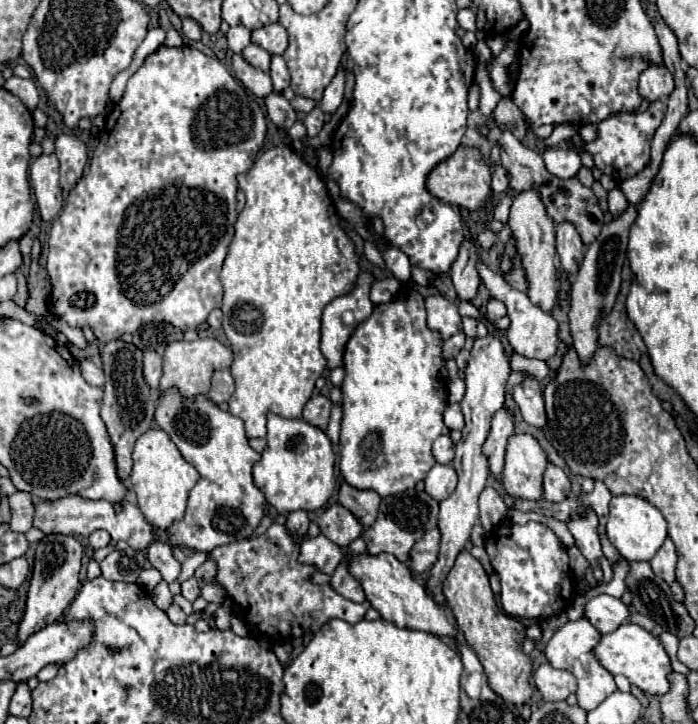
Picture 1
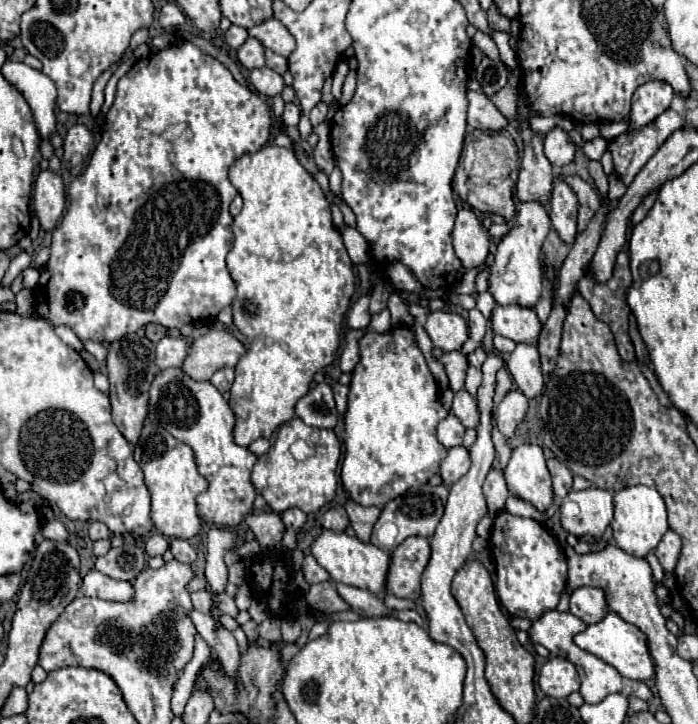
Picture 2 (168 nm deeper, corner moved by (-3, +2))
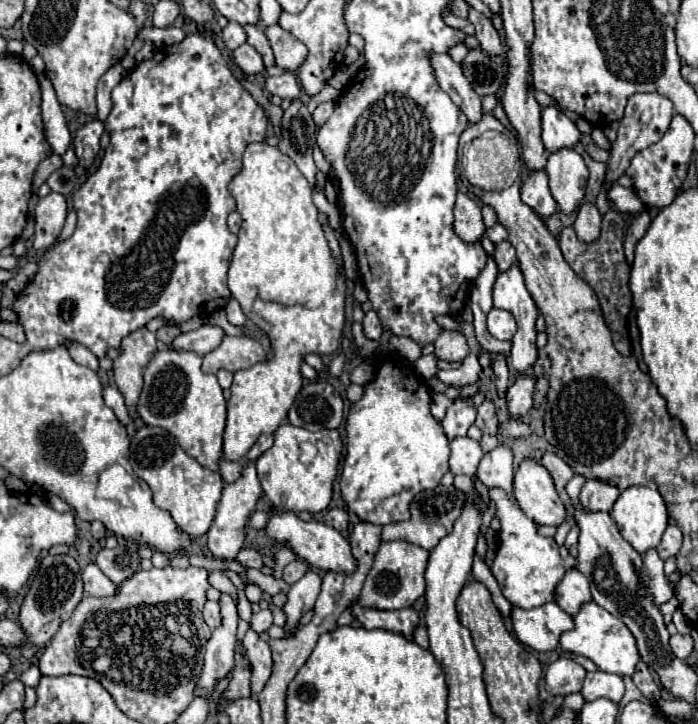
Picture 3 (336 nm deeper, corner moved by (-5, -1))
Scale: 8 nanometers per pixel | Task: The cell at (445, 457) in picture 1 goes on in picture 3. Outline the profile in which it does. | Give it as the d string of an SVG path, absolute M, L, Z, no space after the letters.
M458 396L450 404L450 408L446 410L446 416L442 420L446 438L466 436L466 430L474 424L474 420L476 420L476 406L472 402L472 396L468 396L468 398Z

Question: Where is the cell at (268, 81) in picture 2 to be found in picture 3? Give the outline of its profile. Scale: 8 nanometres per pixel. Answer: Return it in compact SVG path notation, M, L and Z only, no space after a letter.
M284 72L282 76L274 76L274 78L266 78L266 90L270 94L280 96L282 100L296 100L302 92L302 86L296 78L296 74L292 72Z

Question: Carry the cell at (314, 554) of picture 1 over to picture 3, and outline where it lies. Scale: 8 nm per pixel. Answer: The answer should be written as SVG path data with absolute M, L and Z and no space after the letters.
M310 570L308 574L304 574L292 588L290 592L286 594L288 600L286 604L282 606L282 612L286 616L286 624L284 624L284 630L286 630L286 636L292 636L292 628L300 626L300 618L314 608L314 602L320 594L320 586L322 586L322 578L318 572Z

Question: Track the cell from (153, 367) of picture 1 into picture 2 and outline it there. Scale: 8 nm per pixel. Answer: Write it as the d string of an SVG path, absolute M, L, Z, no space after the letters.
M164 337L156 345L156 365L160 371L180 367L188 351L188 343L182 337Z

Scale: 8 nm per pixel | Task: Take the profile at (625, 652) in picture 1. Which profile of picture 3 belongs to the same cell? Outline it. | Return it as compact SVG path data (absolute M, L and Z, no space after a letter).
M590 600L580 606L578 614L574 614L572 620L574 620L574 628L560 634L560 648L564 652L586 656L604 672L612 672L618 676L632 676L634 674L634 668L640 660L640 654L638 654L636 640L634 640L632 632L626 628L626 624L620 618L612 616L608 610L604 610L594 600Z

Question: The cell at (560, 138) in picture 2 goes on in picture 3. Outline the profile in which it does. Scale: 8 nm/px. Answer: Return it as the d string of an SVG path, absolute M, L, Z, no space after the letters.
M554 104L542 110L542 142L548 152L556 148L574 148L580 140L576 124Z

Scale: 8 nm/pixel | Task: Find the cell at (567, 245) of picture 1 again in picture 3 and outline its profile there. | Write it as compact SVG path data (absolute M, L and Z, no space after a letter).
M560 148L548 154L546 172L558 210L564 214L574 212L584 198L588 180L588 166L584 164L584 158L574 148Z

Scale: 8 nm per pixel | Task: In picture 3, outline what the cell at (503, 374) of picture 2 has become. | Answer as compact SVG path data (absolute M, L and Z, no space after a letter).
M484 400L480 406L478 406L478 416L476 416L476 422L474 422L482 434L498 434L498 416L496 416L496 410L494 410L494 404L490 400Z

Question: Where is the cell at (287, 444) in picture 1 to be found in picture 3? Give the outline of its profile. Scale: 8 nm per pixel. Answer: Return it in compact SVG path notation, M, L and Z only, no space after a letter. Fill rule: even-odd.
M282 424L274 432L274 444L270 450L266 450L258 460L258 476L262 482L262 490L272 502L272 506L280 510L292 510L292 512L322 512L332 498L332 482L338 472L338 460L342 454L342 440L338 430L324 430L324 432L308 432L306 428L296 428L292 424ZM300 442L312 442L318 448L316 462L302 464L300 462Z

